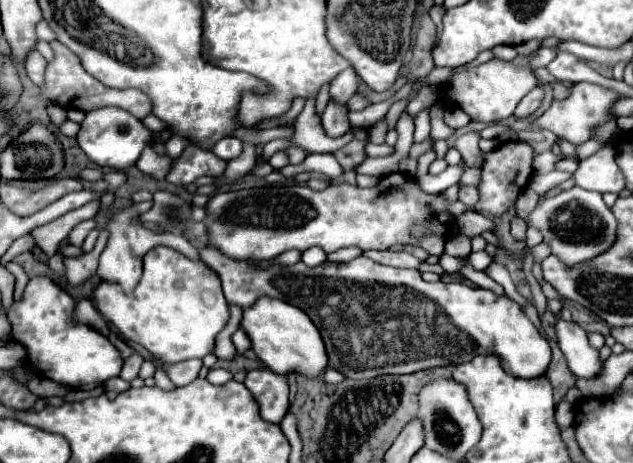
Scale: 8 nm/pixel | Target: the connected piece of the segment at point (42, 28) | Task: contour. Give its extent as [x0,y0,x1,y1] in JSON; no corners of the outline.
[36,20,56,43]

